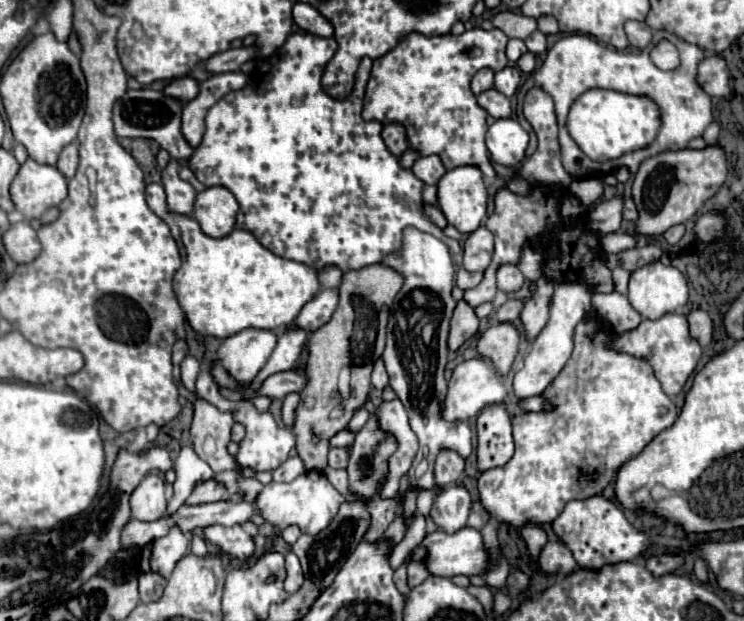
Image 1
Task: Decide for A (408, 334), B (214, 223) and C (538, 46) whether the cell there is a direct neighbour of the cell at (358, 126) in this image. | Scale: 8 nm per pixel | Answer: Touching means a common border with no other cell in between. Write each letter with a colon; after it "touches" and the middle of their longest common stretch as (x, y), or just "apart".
A: touches (422, 231)
B: touches (233, 194)
C: apart

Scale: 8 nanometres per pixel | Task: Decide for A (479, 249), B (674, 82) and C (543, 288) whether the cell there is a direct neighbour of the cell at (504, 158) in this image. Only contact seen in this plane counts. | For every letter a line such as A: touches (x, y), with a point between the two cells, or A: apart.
A: apart
B: touches (525, 131)
C: apart

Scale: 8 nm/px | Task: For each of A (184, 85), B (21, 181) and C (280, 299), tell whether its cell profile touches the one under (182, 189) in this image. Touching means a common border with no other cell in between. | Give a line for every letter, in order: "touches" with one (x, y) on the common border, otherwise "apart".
A: apart
B: apart
C: touches (168, 206)

